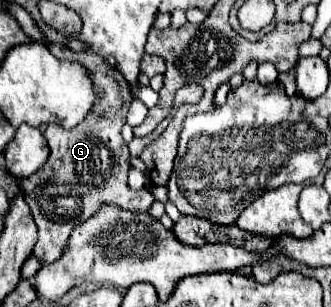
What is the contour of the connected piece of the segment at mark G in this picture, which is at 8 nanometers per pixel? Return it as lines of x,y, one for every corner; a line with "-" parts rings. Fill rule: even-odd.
50,43
48,49
58,59
78,59
92,73
96,103
88,117
74,129
62,129
58,125
48,125
44,137
50,147
50,157
34,175
20,181
20,191
24,201
28,203
34,223
38,227
38,241
34,245
34,257
42,263
54,263
60,259
62,249
70,237
70,231
92,217
102,203
116,203
122,209
132,213
148,211
154,203
154,195
150,191
136,191
128,187
128,171
130,171
130,153
128,145
120,135
120,129
126,123
126,113
132,101
128,81
106,63
100,55
74,53
66,45
-
114,77
120,77
120,85
-
64,171
64,173
62,173
-
62,187
68,187
68,195
60,195

